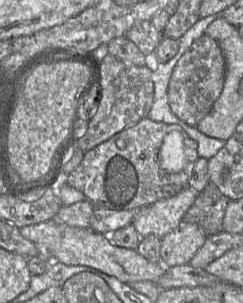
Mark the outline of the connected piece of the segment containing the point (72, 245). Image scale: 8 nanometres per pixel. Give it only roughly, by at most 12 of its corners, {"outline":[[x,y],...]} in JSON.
{"outline":[[51,219],[24,226],[51,260],[89,266],[127,284],[167,269],[109,235]]}

